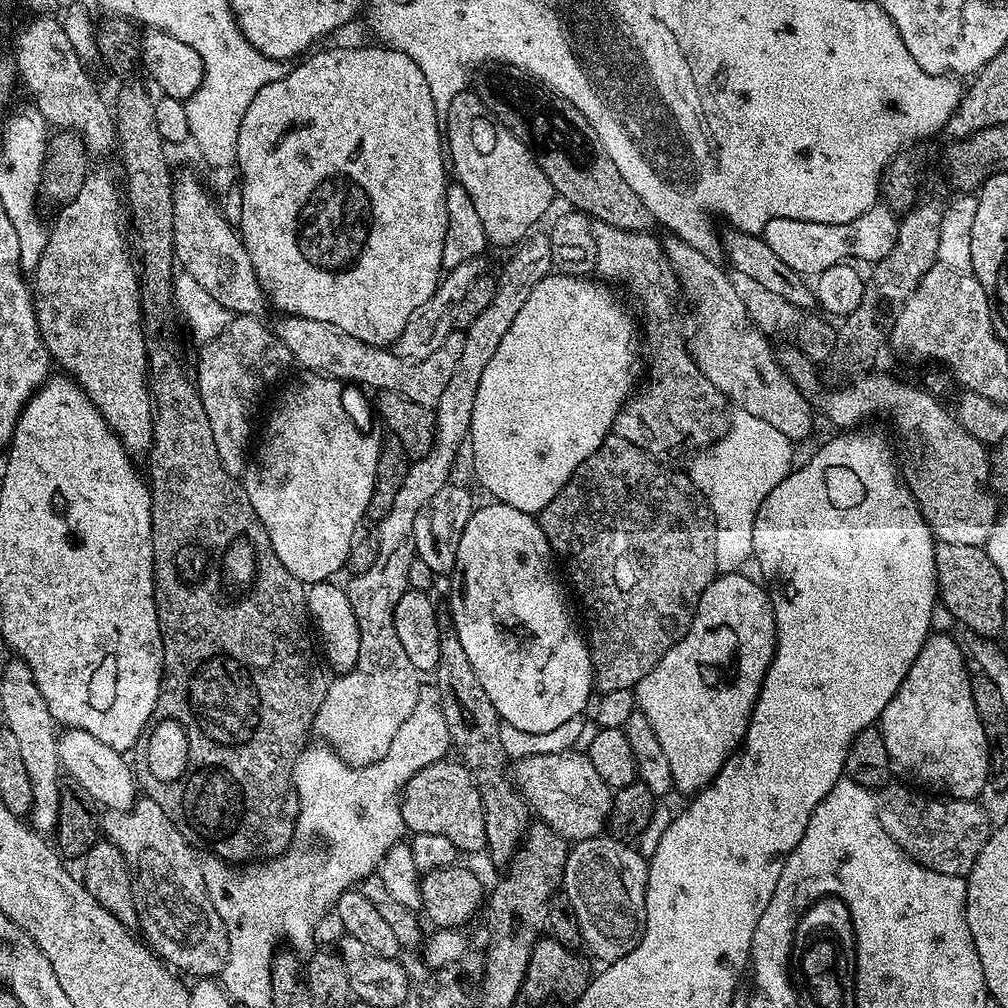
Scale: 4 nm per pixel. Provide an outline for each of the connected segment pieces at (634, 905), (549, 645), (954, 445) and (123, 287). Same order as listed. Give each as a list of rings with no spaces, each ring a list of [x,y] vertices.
[[[601,834],[599,836],[591,836],[589,840],[578,840],[571,845],[568,853],[568,861],[566,862],[564,881],[562,885],[563,895],[568,895],[566,901],[567,907],[570,909],[578,929],[579,937],[588,943],[588,948],[603,962],[611,962],[622,958],[626,954],[630,954],[630,950],[634,950],[634,946],[638,946],[638,942],[642,942],[644,937],[644,927],[646,926],[646,892],[648,890],[648,860],[645,857],[640,857],[634,849],[628,844],[623,844],[620,840],[611,840],[608,834]]]
[[[487,502],[473,511],[470,522],[466,522],[466,530],[462,530],[462,538],[458,542],[456,551],[455,571],[460,572],[460,577],[453,582],[452,597],[449,598],[447,607],[453,616],[453,624],[458,632],[459,641],[470,658],[470,665],[478,676],[487,697],[494,704],[501,721],[516,726],[518,730],[526,731],[529,734],[544,734],[547,731],[555,730],[564,722],[569,722],[575,716],[581,715],[584,707],[589,704],[594,696],[594,681],[592,679],[592,649],[585,637],[576,629],[572,621],[572,612],[568,609],[568,600],[564,597],[564,588],[556,581],[556,564],[554,553],[546,534],[542,534],[540,521],[531,512],[514,510],[514,506],[506,506],[499,502]]]
[[[875,374],[865,375],[863,378],[853,379],[848,382],[841,392],[828,392],[820,400],[820,408],[824,411],[824,416],[832,424],[837,424],[837,429],[840,430],[852,430],[860,424],[864,419],[867,418],[871,412],[885,412],[890,419],[896,423],[896,432],[898,435],[904,439],[904,453],[899,453],[898,456],[898,471],[903,479],[904,484],[910,490],[910,494],[914,498],[914,502],[919,506],[920,513],[924,521],[930,526],[932,535],[936,537],[937,541],[941,544],[953,544],[954,546],[974,546],[979,548],[981,546],[987,545],[988,539],[990,538],[990,530],[994,530],[996,525],[996,518],[998,515],[998,503],[996,504],[997,497],[994,495],[991,487],[988,483],[990,480],[990,452],[989,449],[981,442],[978,438],[974,438],[974,434],[966,434],[966,430],[961,424],[956,420],[955,415],[951,411],[948,412],[931,396],[928,392],[923,392],[920,388],[911,388],[908,384],[903,384],[900,380],[895,380],[892,376],[874,376]]]
[[[93,167],[88,173],[82,190],[78,190],[76,197],[59,209],[60,217],[54,222],[51,221],[46,250],[42,250],[42,258],[34,269],[36,281],[34,279],[31,281],[30,293],[32,306],[36,309],[36,325],[48,355],[59,367],[60,364],[64,367],[61,369],[79,384],[81,390],[90,398],[90,402],[94,402],[94,406],[102,414],[102,418],[111,428],[112,433],[122,441],[129,453],[140,452],[140,454],[144,454],[152,447],[152,417],[154,415],[152,394],[148,386],[148,341],[144,334],[144,322],[140,315],[140,281],[137,269],[134,267],[133,257],[132,260],[128,257],[128,248],[124,245],[124,232],[120,229],[120,208],[122,212],[122,192],[121,189],[120,192],[116,189],[116,180],[112,177],[111,170]]]

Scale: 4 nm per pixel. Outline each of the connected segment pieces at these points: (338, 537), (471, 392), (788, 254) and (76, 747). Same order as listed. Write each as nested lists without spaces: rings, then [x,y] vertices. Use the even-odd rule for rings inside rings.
[[[304,374],[304,377],[297,382],[293,388],[288,388],[280,396],[280,401],[276,404],[276,409],[268,416],[268,425],[264,428],[264,441],[260,445],[255,445],[250,459],[247,461],[242,483],[244,492],[250,498],[250,506],[254,506],[255,519],[264,527],[264,532],[268,535],[268,544],[272,547],[272,556],[280,562],[294,578],[303,580],[305,585],[320,584],[323,580],[332,580],[335,572],[339,568],[343,569],[348,563],[350,554],[350,538],[354,538],[354,526],[358,526],[365,519],[370,502],[370,494],[374,490],[374,474],[378,466],[378,454],[380,453],[381,437],[367,436],[360,432],[360,428],[348,417],[348,408],[344,405],[344,388],[341,381],[335,380],[332,376],[322,376],[319,374]]]
[[[532,234],[527,237],[511,253],[512,257],[508,260],[508,265],[501,270],[500,276],[495,277],[496,289],[494,290],[494,299],[490,306],[478,314],[463,329],[464,341],[462,342],[462,355],[458,358],[458,367],[454,369],[454,374],[450,378],[450,383],[446,385],[446,390],[442,390],[442,398],[438,398],[435,406],[436,413],[436,437],[430,446],[430,450],[425,456],[413,459],[406,470],[406,478],[402,482],[402,487],[398,490],[398,495],[390,506],[390,510],[382,517],[379,517],[375,525],[376,537],[378,538],[378,558],[374,558],[374,566],[370,570],[355,573],[351,577],[352,581],[346,584],[346,591],[350,598],[350,606],[354,606],[354,618],[358,618],[358,630],[360,631],[360,645],[358,646],[358,662],[349,672],[337,675],[331,681],[326,690],[326,698],[318,710],[318,714],[312,723],[312,732],[320,735],[325,745],[331,748],[333,752],[338,753],[347,764],[354,768],[365,768],[367,764],[373,764],[381,760],[390,750],[390,742],[394,742],[394,734],[402,730],[402,722],[414,714],[414,706],[420,697],[422,687],[422,673],[416,669],[414,662],[410,662],[410,657],[402,647],[402,642],[398,639],[398,630],[394,630],[394,606],[398,606],[398,598],[409,591],[408,579],[410,578],[410,562],[417,559],[416,547],[414,546],[414,518],[418,518],[418,510],[438,494],[453,479],[452,467],[456,464],[456,455],[460,452],[460,447],[465,447],[472,430],[472,419],[474,418],[474,398],[478,398],[478,382],[482,382],[482,374],[486,371],[486,365],[490,363],[490,357],[494,355],[494,350],[498,350],[498,342],[502,342],[506,330],[514,323],[514,317],[518,315],[518,310],[522,310],[526,298],[530,298],[530,290],[542,282],[553,271],[552,263],[552,241],[547,235],[536,236]]]
[[[877,202],[873,208],[866,210],[866,214],[858,214],[858,218],[843,222],[775,216],[766,222],[762,238],[766,246],[770,246],[770,250],[774,250],[774,254],[786,262],[786,266],[790,266],[790,270],[805,278],[815,278],[830,270],[830,266],[852,260],[865,260],[868,266],[877,264],[894,247],[899,226],[897,214]]]
[[[70,728],[59,733],[56,742],[56,754],[60,759],[61,769],[68,772],[75,783],[81,784],[97,805],[115,812],[127,812],[138,799],[138,785],[131,763],[123,760],[121,753],[106,742],[86,734],[86,730]]]

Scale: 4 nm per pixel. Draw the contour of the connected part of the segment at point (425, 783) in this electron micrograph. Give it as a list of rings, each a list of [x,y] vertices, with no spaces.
[[[452,759],[434,762],[406,782],[400,795],[400,813],[409,833],[442,834],[442,838],[450,838],[461,853],[476,852],[486,844],[482,798],[468,768],[459,759]]]

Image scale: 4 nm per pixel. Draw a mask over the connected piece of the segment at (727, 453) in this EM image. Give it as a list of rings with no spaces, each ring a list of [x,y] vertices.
[[[736,408],[728,417],[728,427],[725,428],[724,434],[691,457],[690,475],[694,486],[698,486],[714,514],[716,567],[721,573],[740,572],[743,564],[753,559],[754,518],[758,518],[758,510],[770,490],[774,490],[774,486],[778,486],[778,482],[782,482],[792,471],[792,448],[793,441],[788,440],[782,430],[774,430],[770,422],[762,422],[762,418],[754,418],[754,414],[746,414],[746,410]]]

